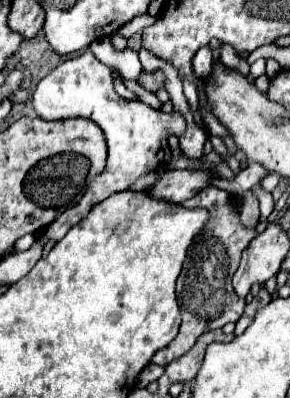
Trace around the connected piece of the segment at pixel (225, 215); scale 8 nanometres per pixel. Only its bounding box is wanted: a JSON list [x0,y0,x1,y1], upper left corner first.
[153,187,255,365]

